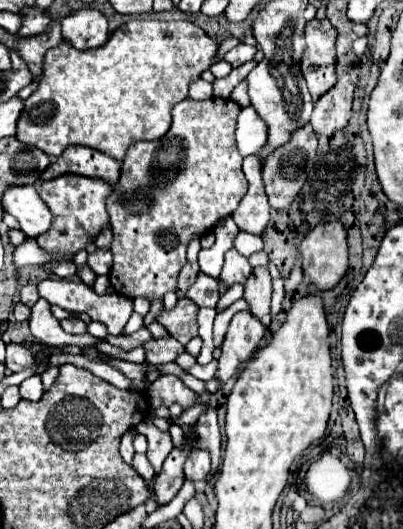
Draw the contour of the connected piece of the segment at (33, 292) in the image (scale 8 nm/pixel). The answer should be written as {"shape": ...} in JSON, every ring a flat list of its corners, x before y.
{"shape":[[27,283,27,285,23,285,23,287,21,287,21,291,19,291,19,299,21,299,25,305,33,307,33,305,35,305,35,301,39,299,37,283]]}

